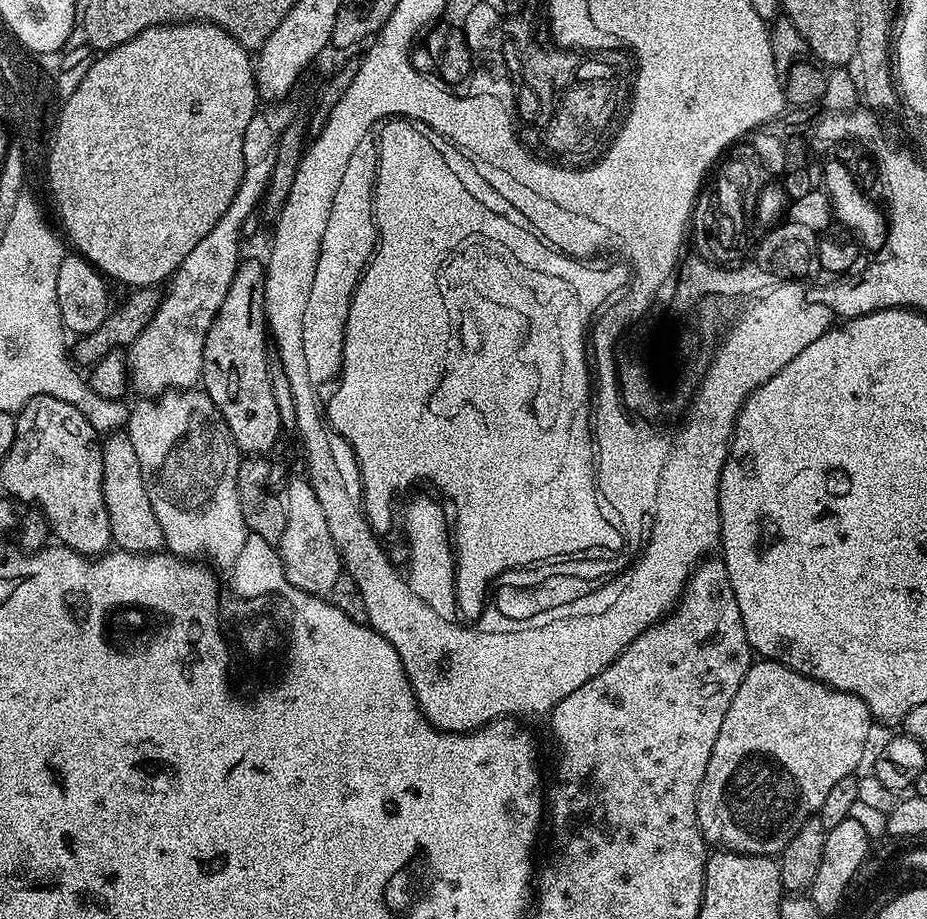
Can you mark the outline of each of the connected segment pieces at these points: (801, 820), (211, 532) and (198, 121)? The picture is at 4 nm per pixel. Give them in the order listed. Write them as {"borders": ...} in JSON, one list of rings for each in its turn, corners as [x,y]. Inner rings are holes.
{"borders":[[[[760,658],[753,662],[746,670],[746,678],[742,678],[742,686],[738,686],[738,694],[734,694],[734,702],[730,702],[730,710],[726,710],[722,718],[718,739],[710,750],[710,762],[706,762],[706,774],[702,774],[702,782],[696,795],[698,826],[704,835],[705,845],[715,846],[725,852],[741,852],[747,856],[779,857],[790,838],[794,838],[800,827],[819,813],[826,794],[830,794],[833,786],[857,771],[855,768],[859,766],[860,759],[864,756],[864,747],[868,744],[868,720],[870,721],[870,713],[862,698],[849,692],[839,692],[837,688],[831,688],[821,680],[812,680],[808,676],[798,674],[779,660]]],[[[199,387],[164,392],[155,398],[140,398],[135,402],[137,404],[133,403],[131,405],[128,414],[126,434],[134,446],[134,454],[138,454],[138,466],[142,466],[142,478],[146,482],[146,494],[150,494],[150,506],[154,506],[154,518],[158,518],[158,526],[162,526],[167,551],[181,558],[203,558],[216,570],[221,570],[220,568],[224,568],[224,570],[232,569],[238,562],[238,554],[242,554],[244,543],[248,540],[250,533],[246,518],[242,514],[242,502],[238,490],[238,470],[240,469],[242,453],[230,434],[230,426],[226,426],[226,418],[222,418],[218,406],[214,406],[214,402],[208,397],[208,393]]],[[[202,20],[187,22],[165,22],[153,28],[142,30],[134,38],[117,48],[109,48],[97,55],[92,61],[86,76],[75,81],[68,101],[61,103],[55,119],[53,148],[48,150],[46,180],[52,183],[52,192],[56,195],[56,204],[60,207],[60,220],[68,231],[67,239],[72,239],[71,247],[88,263],[103,274],[109,281],[121,280],[129,284],[129,289],[150,288],[165,283],[182,266],[186,254],[214,230],[218,218],[226,214],[226,206],[234,202],[238,186],[242,182],[244,163],[242,162],[242,137],[246,135],[246,126],[258,110],[258,93],[256,90],[256,69],[249,49],[244,48],[229,34],[225,28],[209,24]]]]}

